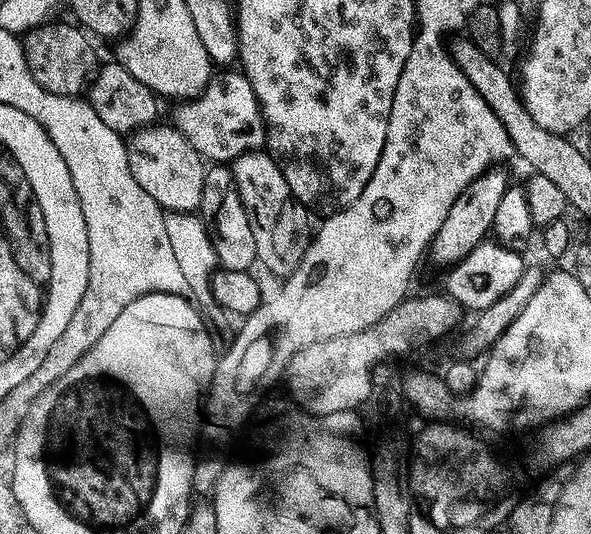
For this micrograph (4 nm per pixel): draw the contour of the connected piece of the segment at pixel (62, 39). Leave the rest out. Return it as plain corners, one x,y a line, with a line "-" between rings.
72,22
56,23
43,24
42,27
32,29
27,36
23,37
28,71
38,82
38,86
42,86
50,94
83,97
90,87
90,78
95,77
98,71
96,52
88,45
89,37
84,28

